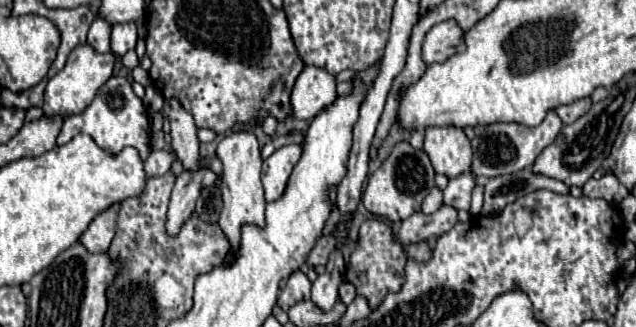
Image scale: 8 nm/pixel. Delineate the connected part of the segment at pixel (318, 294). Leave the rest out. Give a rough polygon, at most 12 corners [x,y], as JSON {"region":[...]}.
{"region":[[342,247],[330,253],[326,273],[312,283],[312,301],[328,311],[338,301],[346,269]]}

